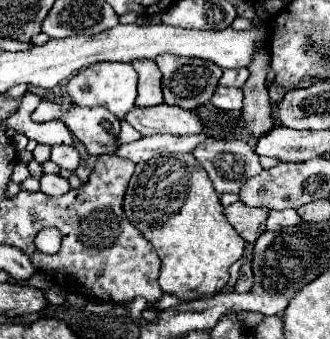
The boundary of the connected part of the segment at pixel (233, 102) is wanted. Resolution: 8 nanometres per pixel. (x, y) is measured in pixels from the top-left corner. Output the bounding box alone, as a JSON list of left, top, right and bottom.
[210,86,244,110]

